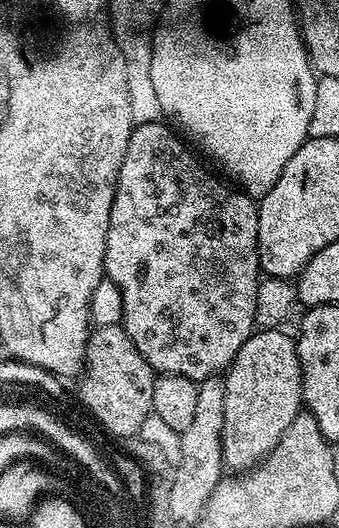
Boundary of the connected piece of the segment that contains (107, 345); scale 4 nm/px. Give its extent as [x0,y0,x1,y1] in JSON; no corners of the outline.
[79,324,157,436]

